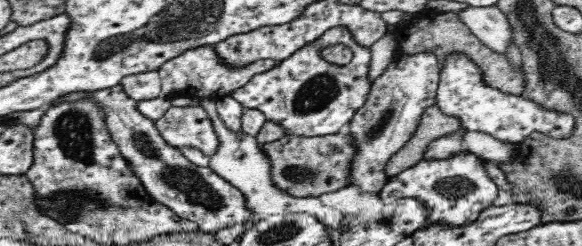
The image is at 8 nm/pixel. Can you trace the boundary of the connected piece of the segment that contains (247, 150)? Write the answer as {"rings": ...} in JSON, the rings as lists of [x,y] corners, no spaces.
{"rings":[[[200,98],[200,106],[208,113],[219,140],[217,151],[210,157],[208,166],[213,169],[215,174],[225,179],[225,182],[235,185],[235,188],[245,196],[247,210],[251,210],[251,217],[246,223],[253,225],[278,212],[282,215],[309,212],[311,207],[307,203],[315,201],[315,199],[292,197],[289,193],[276,187],[271,177],[271,160],[261,150],[261,144],[253,136],[244,132],[236,133],[226,127],[218,114],[216,102],[212,98]]]}

